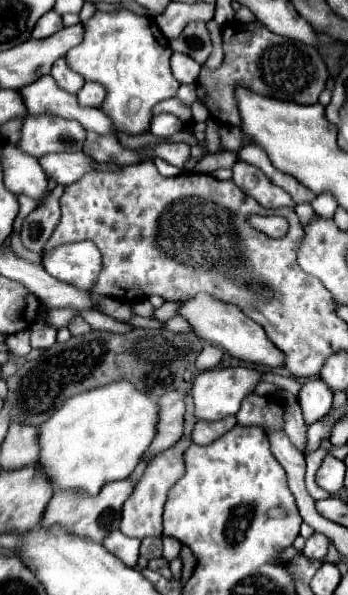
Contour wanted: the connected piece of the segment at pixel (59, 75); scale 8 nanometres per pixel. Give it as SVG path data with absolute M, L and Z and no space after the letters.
M59 58L55 64L53 64L53 70L51 70L51 76L55 78L55 82L59 82L59 86L63 86L63 90L71 92L71 94L77 94L79 88L83 86L83 78L79 74L75 74L67 60L65 58Z

